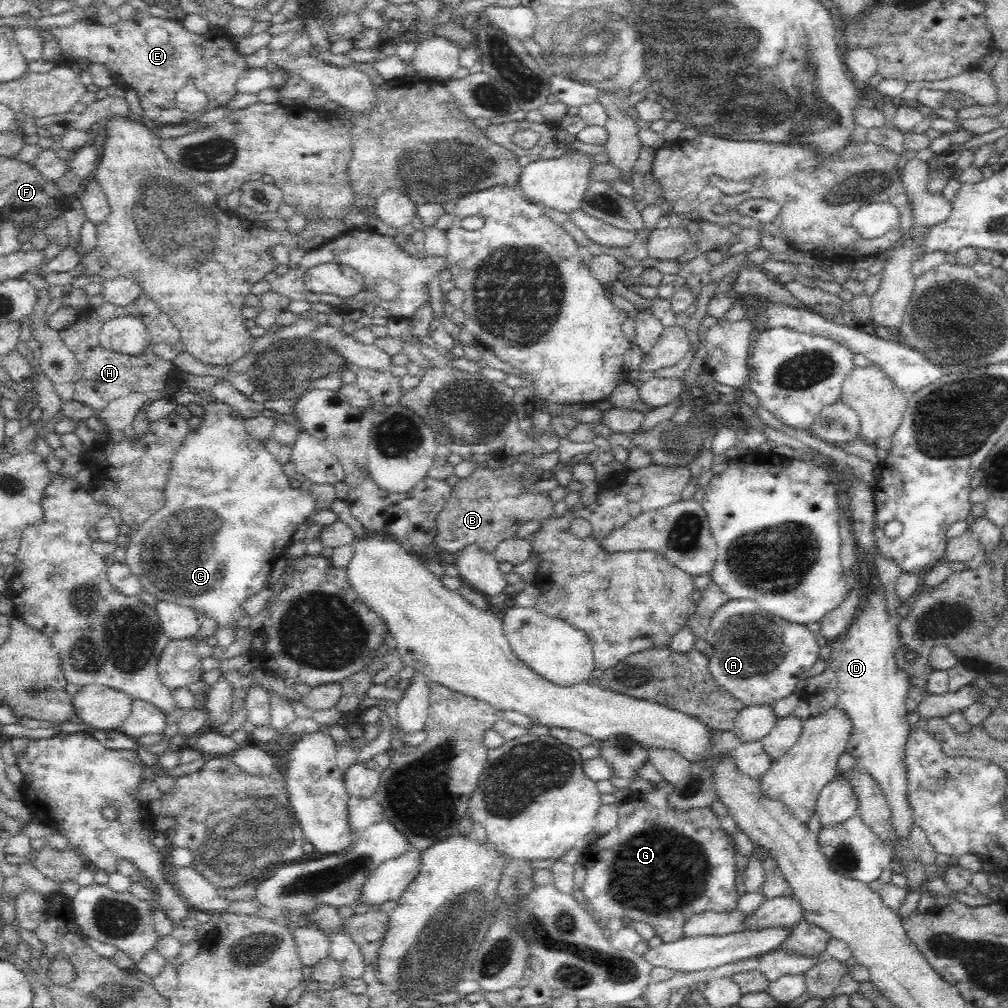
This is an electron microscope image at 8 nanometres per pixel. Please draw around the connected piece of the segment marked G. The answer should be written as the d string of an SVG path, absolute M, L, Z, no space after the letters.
M659 782L654 785L652 790L643 793L632 793L630 800L619 805L618 822L614 828L610 829L605 835L598 837L596 846L590 848L590 860L583 864L586 866L586 878L584 886L581 888L586 901L594 908L595 922L598 927L604 927L611 918L621 918L627 916L628 920L643 920L644 924L652 926L652 932L656 936L660 936L660 940L666 943L680 940L685 936L684 926L693 917L704 913L729 913L737 908L739 901L738 891L736 887L736 860L734 859L734 851L729 835L720 826L718 815L712 810L711 806L697 808L693 812L685 811L682 808L676 808L669 803L674 785L667 782Z

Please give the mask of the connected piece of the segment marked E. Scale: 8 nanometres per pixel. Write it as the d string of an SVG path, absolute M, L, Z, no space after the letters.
M140 12L128 22L122 20L115 27L79 22L68 28L52 28L52 34L65 54L103 64L112 76L132 84L140 94L142 121L153 127L184 124L191 119L177 107L177 92L186 86L202 91L208 97L210 110L227 106L239 93L237 82L246 71L244 57L236 51L234 44L232 54L224 54L226 38L219 33L220 29L217 31L214 42L212 36L192 34L181 22L154 18L146 12Z

